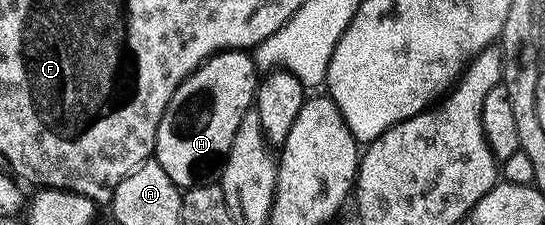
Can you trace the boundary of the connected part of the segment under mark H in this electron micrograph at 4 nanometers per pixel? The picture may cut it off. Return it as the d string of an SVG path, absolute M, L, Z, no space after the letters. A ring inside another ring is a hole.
M225 49L221 53L211 54L179 84L177 91L173 91L173 99L169 99L169 107L165 107L165 115L161 115L161 123L157 127L153 157L180 190L215 183L222 178L223 164L233 147L233 135L237 135L241 119L245 119L255 104L255 91L259 88L260 80L254 56L250 52Z

